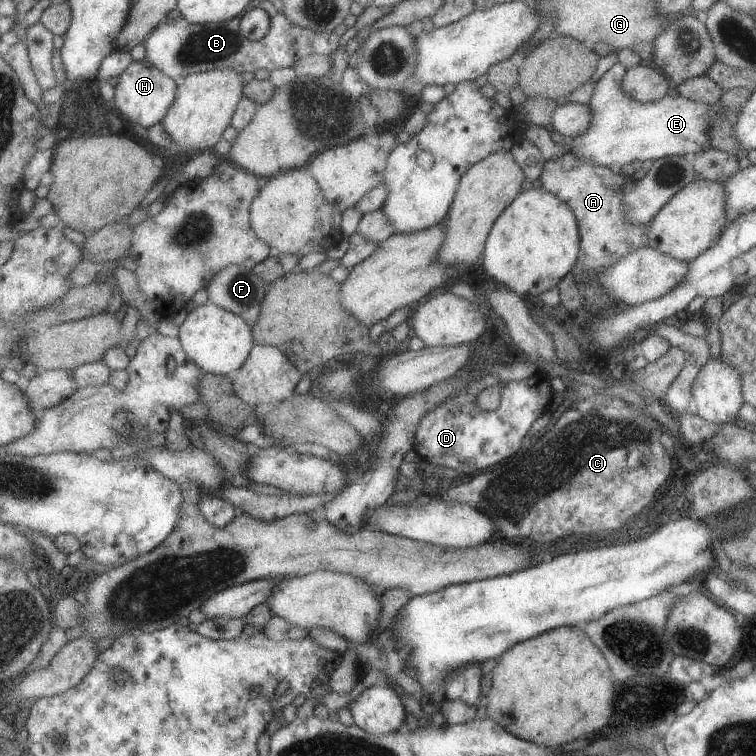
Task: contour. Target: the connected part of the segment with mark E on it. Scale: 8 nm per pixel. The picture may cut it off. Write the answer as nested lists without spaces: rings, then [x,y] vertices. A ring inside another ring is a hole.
[[[617,61],[597,80],[589,103],[586,104],[592,114],[590,125],[583,134],[572,138],[569,153],[586,158],[594,165],[609,168],[613,164],[623,166],[634,160],[655,160],[667,155],[690,158],[695,153],[710,148],[710,115],[728,113],[727,110],[723,110],[719,101],[708,105],[681,95],[663,95],[656,101],[640,103],[630,99],[620,90],[620,78],[625,71],[626,68]]]

